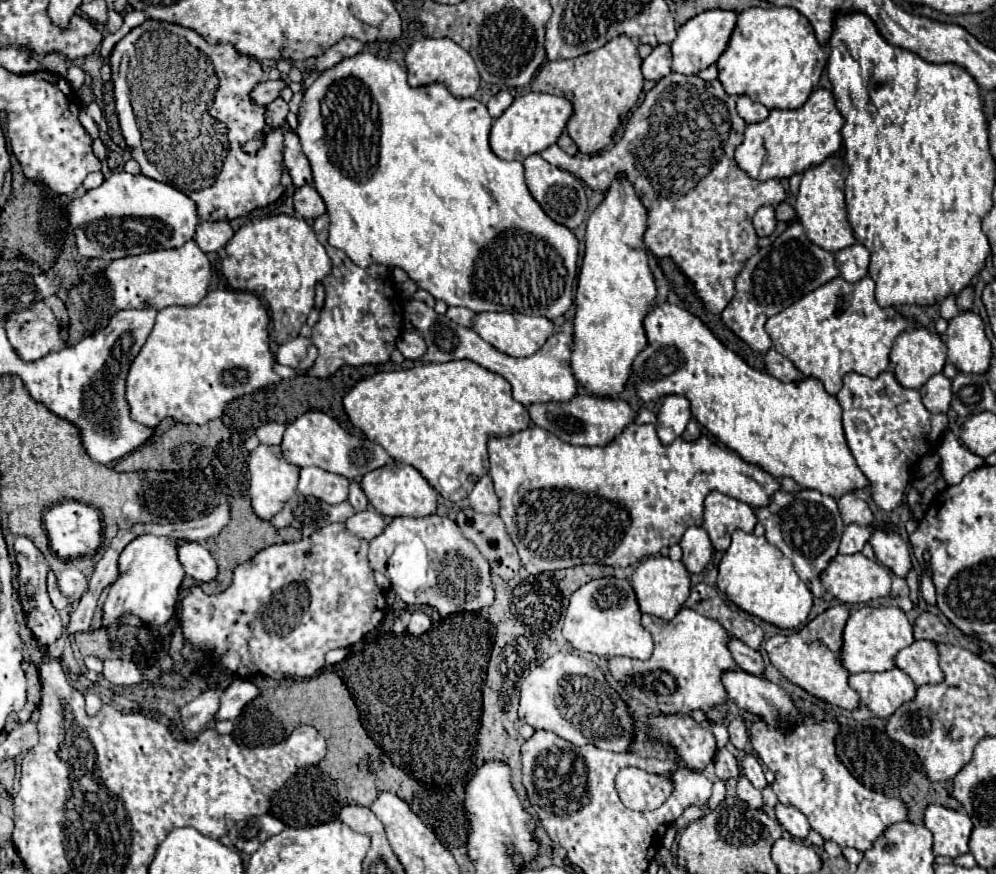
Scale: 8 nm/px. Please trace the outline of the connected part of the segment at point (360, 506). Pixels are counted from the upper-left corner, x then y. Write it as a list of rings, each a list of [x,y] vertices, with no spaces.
[[[351,481],[351,487],[349,487],[349,503],[355,507],[355,511],[363,511],[367,507],[367,497],[365,497],[359,481]]]

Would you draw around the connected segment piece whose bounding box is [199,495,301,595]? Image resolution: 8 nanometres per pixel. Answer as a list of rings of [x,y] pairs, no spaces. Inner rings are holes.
[[[227,495],[227,501],[229,501],[229,509],[231,509],[231,521],[223,527],[223,531],[215,537],[209,537],[207,539],[207,549],[211,551],[211,555],[215,557],[217,565],[219,565],[219,573],[213,581],[207,581],[207,583],[199,583],[201,589],[207,593],[207,595],[213,595],[213,593],[219,593],[219,591],[225,591],[231,583],[231,575],[233,575],[233,569],[239,565],[239,563],[245,563],[247,559],[251,559],[251,555],[255,555],[257,551],[261,551],[263,547],[267,545],[273,545],[273,543],[287,543],[287,541],[299,541],[301,539],[301,533],[299,529],[293,529],[293,527],[285,527],[285,529],[275,529],[269,521],[261,521],[253,509],[251,509],[251,499],[249,495]]]

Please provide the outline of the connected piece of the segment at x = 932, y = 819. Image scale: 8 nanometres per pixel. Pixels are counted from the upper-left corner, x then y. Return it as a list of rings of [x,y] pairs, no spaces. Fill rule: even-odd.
[[[929,805],[925,809],[925,827],[933,833],[933,855],[959,857],[969,851],[967,843],[973,823],[967,813]]]

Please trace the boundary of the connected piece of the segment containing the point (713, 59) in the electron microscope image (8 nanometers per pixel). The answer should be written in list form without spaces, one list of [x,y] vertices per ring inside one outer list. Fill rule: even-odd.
[[[703,11],[689,19],[685,25],[679,27],[675,41],[671,43],[673,65],[671,71],[681,75],[697,75],[699,71],[707,69],[709,65],[717,63],[719,55],[727,47],[727,39],[731,37],[731,27],[735,27],[735,13],[733,11]]]

